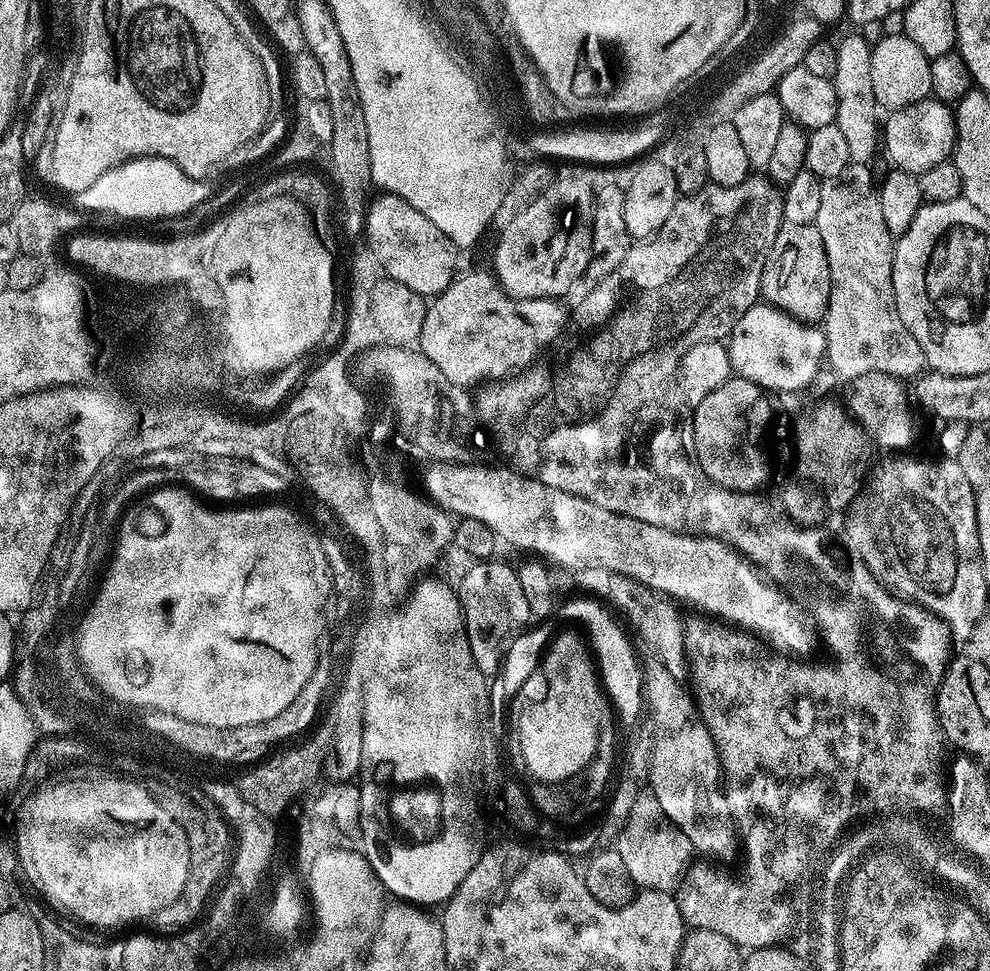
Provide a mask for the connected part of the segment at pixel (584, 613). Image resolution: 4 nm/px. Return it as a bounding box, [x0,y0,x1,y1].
[557,598,643,725]

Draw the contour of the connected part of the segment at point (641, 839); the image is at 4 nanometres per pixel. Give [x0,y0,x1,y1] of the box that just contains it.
[622,796,694,892]

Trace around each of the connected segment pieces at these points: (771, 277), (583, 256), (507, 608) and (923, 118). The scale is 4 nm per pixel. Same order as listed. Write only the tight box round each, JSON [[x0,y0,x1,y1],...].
[[761,224,830,322],[491,178,593,300],[458,558,532,678],[882,98,956,174]]

